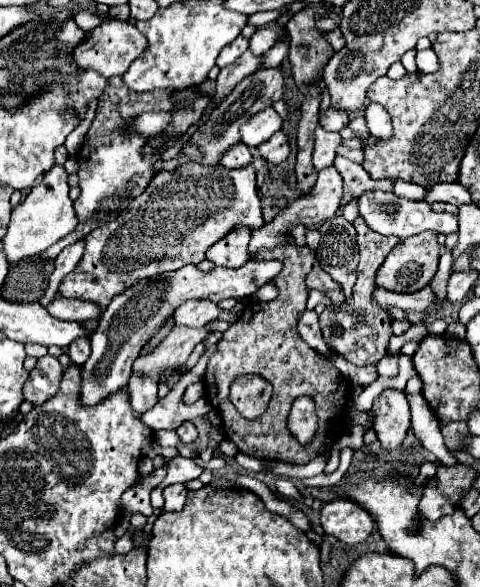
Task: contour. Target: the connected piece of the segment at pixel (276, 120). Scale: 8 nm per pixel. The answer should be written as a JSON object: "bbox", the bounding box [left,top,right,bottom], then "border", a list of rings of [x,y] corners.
{"bbox":[241,106,281,146],"border":[[[269,106],[261,112],[257,112],[257,116],[253,116],[243,128],[241,128],[241,140],[247,146],[259,146],[261,142],[265,142],[267,138],[271,138],[277,130],[281,130],[281,116]]]}

